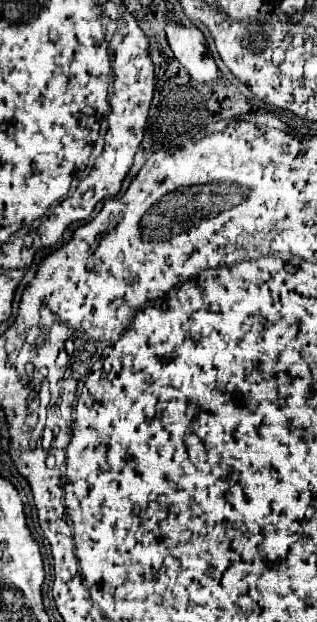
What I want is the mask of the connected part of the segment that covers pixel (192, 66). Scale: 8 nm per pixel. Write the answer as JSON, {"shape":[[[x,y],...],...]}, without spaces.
{"shape":[[[170,16],[170,20],[172,20],[172,24],[166,26],[166,36],[168,36],[168,44],[170,44],[176,60],[188,70],[188,74],[190,74],[192,80],[196,80],[196,82],[206,82],[206,84],[216,82],[216,80],[218,80],[218,66],[216,66],[216,62],[214,62],[214,58],[212,58],[212,54],[210,54],[210,50],[208,50],[208,46],[206,46],[204,34],[202,34],[198,28],[194,28],[194,26],[192,26],[192,28],[176,26],[172,16]]]}

